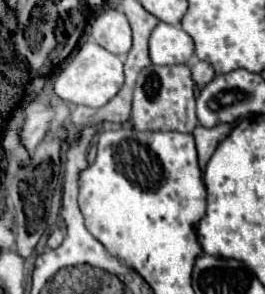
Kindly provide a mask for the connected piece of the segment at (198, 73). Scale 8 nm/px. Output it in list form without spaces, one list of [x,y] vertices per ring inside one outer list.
[[[197,60],[197,62],[191,64],[191,78],[193,78],[193,82],[199,88],[203,88],[205,84],[209,84],[213,80],[213,76],[215,76],[215,70],[213,70],[211,64],[207,64],[203,60]]]

